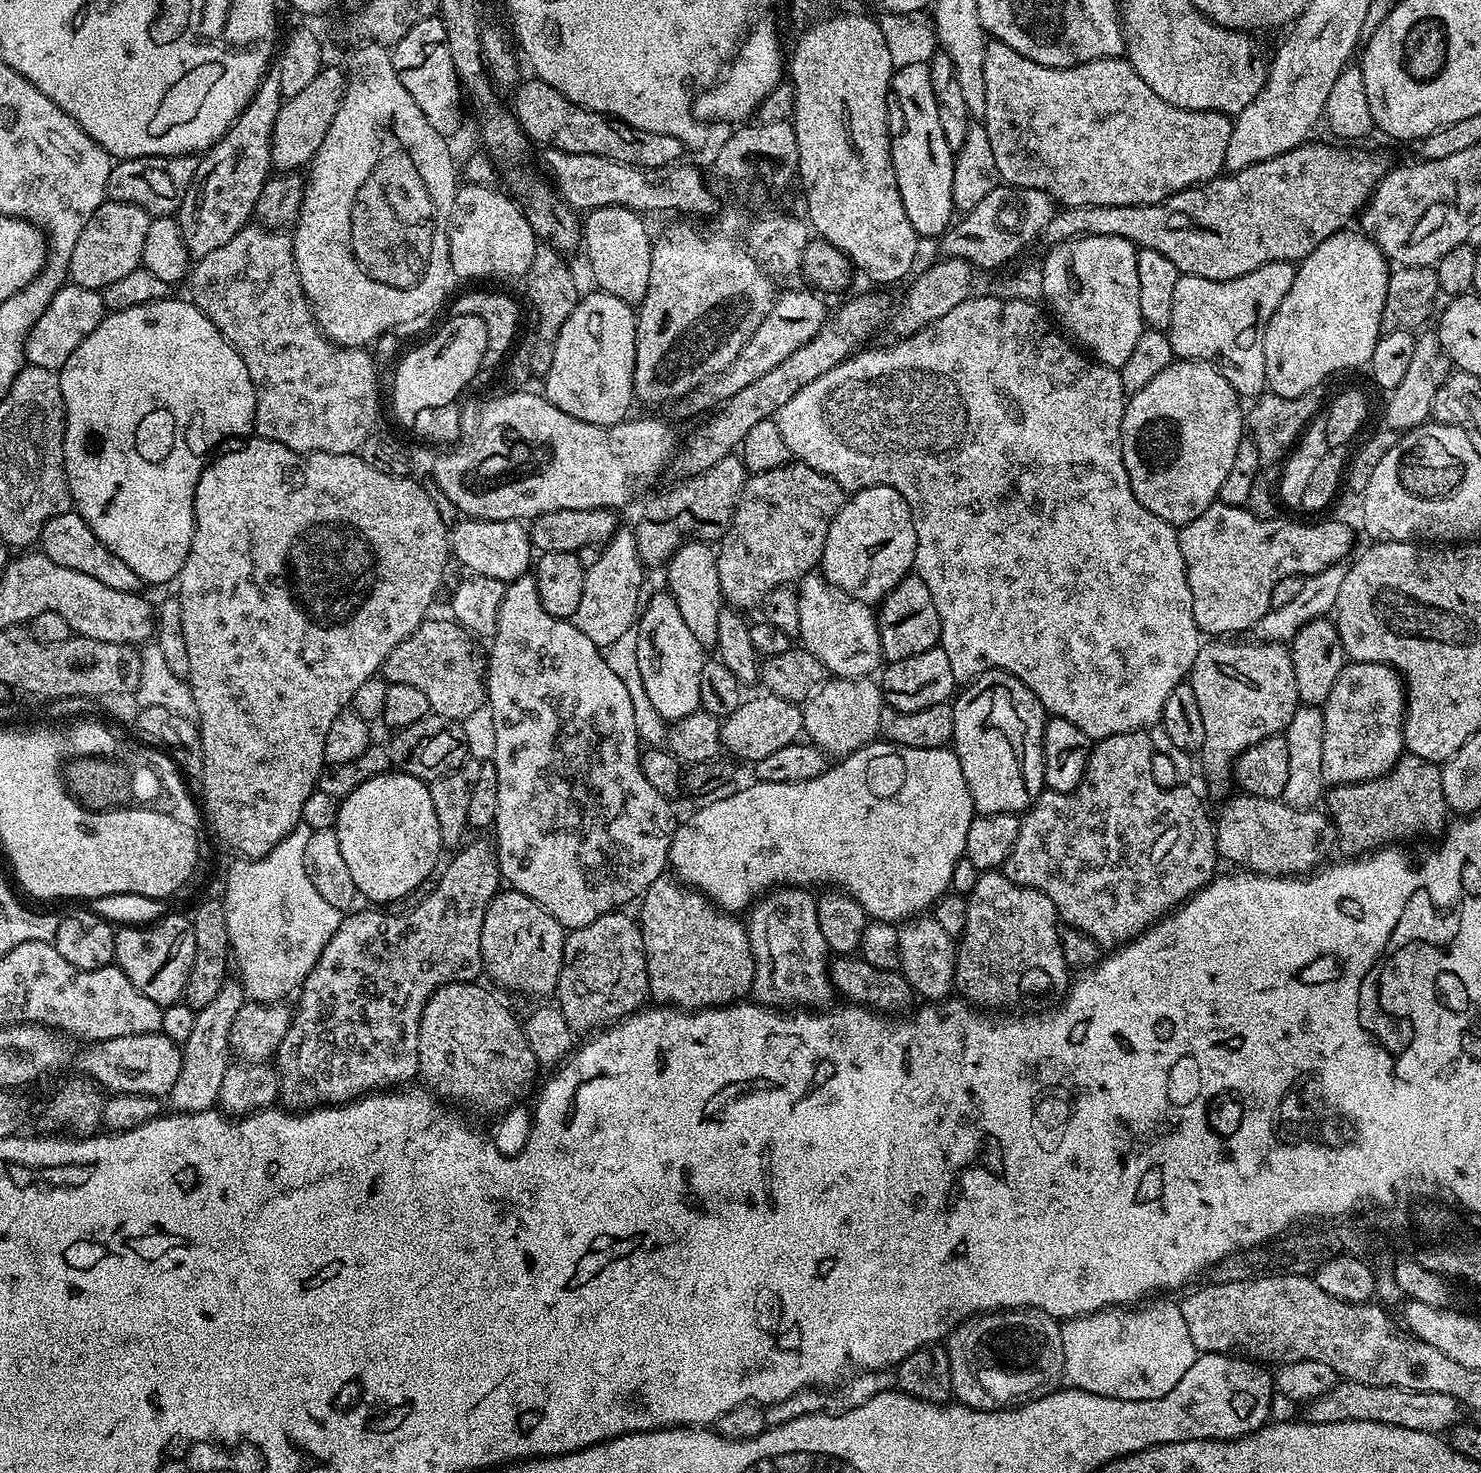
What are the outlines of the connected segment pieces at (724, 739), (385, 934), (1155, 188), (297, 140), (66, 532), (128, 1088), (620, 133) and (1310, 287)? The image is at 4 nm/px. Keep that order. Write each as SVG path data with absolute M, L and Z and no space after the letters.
M775 694L764 695L768 696L756 696L753 700L745 699L729 716L723 717L720 725L720 742L725 749L728 750L729 748L733 752L731 755L737 761L749 760L749 762L755 762L761 760L766 758L766 754L774 754L774 750L782 750L782 746L790 746L801 739L804 727L804 714L801 705Z
M488 839L476 840L473 844L467 844L465 843L455 853L457 856L448 865L446 865L447 863L443 865L443 868L445 867L444 873L442 873L442 868L436 880L436 889L430 894L430 898L422 901L422 906L414 906L414 910L410 910L401 916L393 916L384 910L372 910L376 912L356 912L357 910L352 910L341 919L338 930L334 930L334 938L330 938L330 942L326 942L326 950L322 950L314 970L310 970L310 974L298 989L300 1001L294 1004L290 1030L286 1030L286 1038L282 1038L274 1057L274 1067L276 1073L280 1075L279 1103L285 1109L311 1110L325 1106L347 1104L350 1100L358 1100L361 1096L367 1096L373 1092L392 1090L397 1086L407 1085L419 1077L420 1039L418 1038L418 1030L420 1029L422 1010L428 999L442 986L467 984L479 977L476 975L481 975L484 967L482 962L482 918L486 918L486 906L490 906L490 902L496 897L496 893L502 884L495 843Z
M989 39L986 43L986 114L982 118L983 128L989 135L994 159L1000 171L1000 179L1005 185L1014 188L1033 188L1042 190L1057 205L1064 208L1077 208L1078 206L1130 206L1131 204L1157 204L1174 194L1187 188L1194 188L1198 184L1206 184L1216 179L1225 171L1224 159L1230 143L1233 121L1222 112L1195 112L1178 106L1170 106L1134 70L1134 66L1127 58L1111 56L1098 58L1085 64L1075 64L1073 68L1051 68L1042 66L1006 46L1006 42Z
M321 67L318 78L313 78L306 90L281 103L272 131L272 167L277 173L296 174L307 169L316 157L318 146L322 146L322 138L326 138L326 130L330 130L330 122L334 122L334 114L338 114L346 76L343 71L328 67Z
M75 510L58 514L46 522L40 534L38 548L50 558L50 562L58 562L58 566L78 570L78 574L90 574L90 578L111 586L113 590L140 592L145 587L144 580L138 578L138 574L134 574L134 570L130 570L130 566L126 566L126 562L122 562L118 554L106 550L106 546L98 542L94 530L86 526L84 519Z
M161 1031L98 1040L85 1048L88 1049L80 1057L75 1057L76 1064L80 1067L77 1069L100 1085L101 1089L112 1094L125 1092L164 1098L174 1082L178 1082L178 1073L182 1071L184 1054L181 1045L166 1038Z
M529 78L522 84L515 89L514 115L520 123L520 129L533 145L544 144L548 148L557 148L560 152L570 154L598 154L602 158L617 160L635 168L674 164L683 157L680 155L685 155L684 144L678 142L678 138L670 138L670 134L650 134L620 120L613 120L611 116L603 116L600 112L588 112L582 106L570 102L570 98L558 94L554 86L541 80Z
M1359 230L1335 232L1322 242L1305 260L1299 261L1294 286L1286 290L1286 298L1274 310L1264 331L1266 354L1267 391L1282 398L1298 398L1312 388L1320 388L1327 376L1343 368L1367 365L1374 354L1374 346L1380 341L1382 306L1386 302L1386 286L1390 275L1390 261L1369 236Z

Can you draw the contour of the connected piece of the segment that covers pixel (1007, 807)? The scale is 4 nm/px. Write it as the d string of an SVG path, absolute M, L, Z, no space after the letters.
M989 670L965 683L955 693L951 706L954 710L952 744L966 778L966 786L970 790L973 809L981 816L1027 812L1041 792L1045 791L1042 738L1046 713L1040 699L1009 672Z

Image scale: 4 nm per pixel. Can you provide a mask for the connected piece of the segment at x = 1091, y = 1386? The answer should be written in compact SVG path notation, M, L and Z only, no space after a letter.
M1179 1303L1144 1307L1109 1306L1087 1318L1067 1321L1060 1329L1063 1383L1123 1400L1153 1400L1170 1394L1182 1374L1194 1366L1198 1353L1190 1342L1190 1330L1186 1330Z

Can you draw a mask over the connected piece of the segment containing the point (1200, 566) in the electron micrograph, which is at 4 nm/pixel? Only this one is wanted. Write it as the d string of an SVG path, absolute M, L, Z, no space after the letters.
M1219 502L1211 504L1206 510L1202 510L1202 514L1198 514L1198 518L1194 518L1194 522L1183 525L1179 529L1178 535L1180 537L1182 558L1188 575L1190 598L1194 598L1194 622L1200 627L1201 633L1212 638L1228 638L1233 634L1240 634L1236 632L1247 633L1258 622L1258 618L1262 618L1262 614L1266 614L1268 609L1272 607L1272 591L1274 586L1278 586L1278 582L1282 582L1282 578L1290 578L1291 576L1306 577L1318 574L1330 566L1341 563L1345 559L1343 556L1352 548L1352 532L1340 520L1324 520L1321 524L1295 524L1294 521L1283 520L1283 518L1260 520L1255 514L1249 512L1247 507L1235 508L1229 504Z

